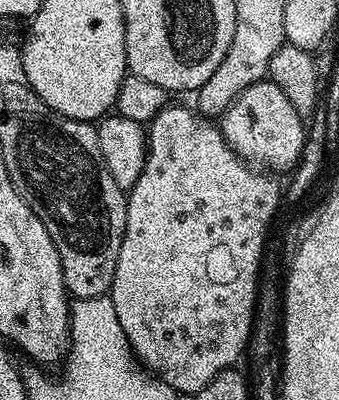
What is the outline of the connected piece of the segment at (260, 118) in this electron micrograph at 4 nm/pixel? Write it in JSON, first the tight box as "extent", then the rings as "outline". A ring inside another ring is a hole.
{"extent":[218,80,306,172],"outline":[[[270,80],[255,82],[233,100],[219,115],[218,125],[230,148],[245,162],[268,172],[291,171],[300,161],[306,137],[305,119],[294,112],[294,104],[282,93],[282,88]]]}

